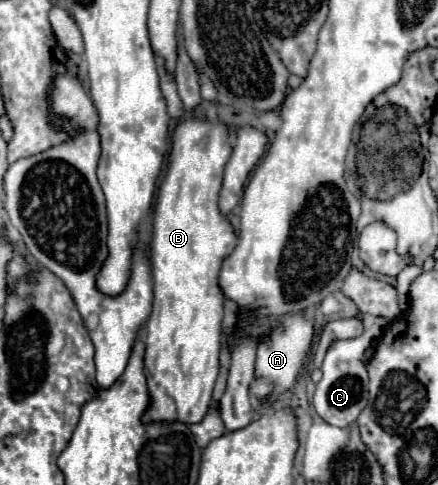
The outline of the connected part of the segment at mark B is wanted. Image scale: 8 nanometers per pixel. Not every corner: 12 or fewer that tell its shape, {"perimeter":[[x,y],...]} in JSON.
{"perimeter":[[177,125],[159,187],[143,423],[219,375],[227,125]]}

